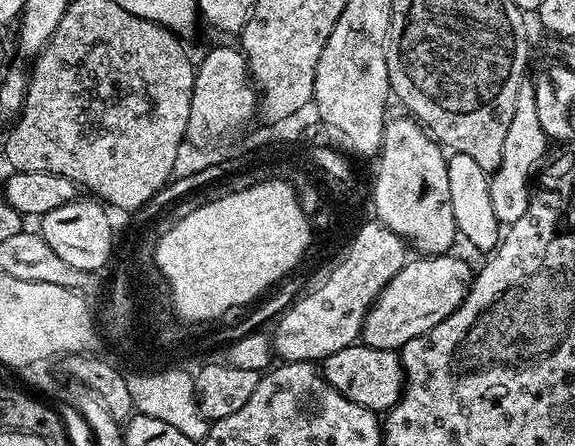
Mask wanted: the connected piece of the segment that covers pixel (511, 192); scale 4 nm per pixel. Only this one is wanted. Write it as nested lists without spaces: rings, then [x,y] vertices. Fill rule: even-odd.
[[[525,83],[517,90],[514,98],[515,110],[509,123],[509,131],[505,135],[505,151],[501,155],[499,168],[490,178],[493,211],[496,212],[500,223],[507,227],[517,219],[521,219],[531,204],[533,197],[532,194],[527,194],[527,184],[531,181],[531,172],[534,171],[535,164],[548,156],[546,153],[547,145],[549,146],[549,139],[545,131],[541,131],[541,123],[537,120],[534,84]]]

